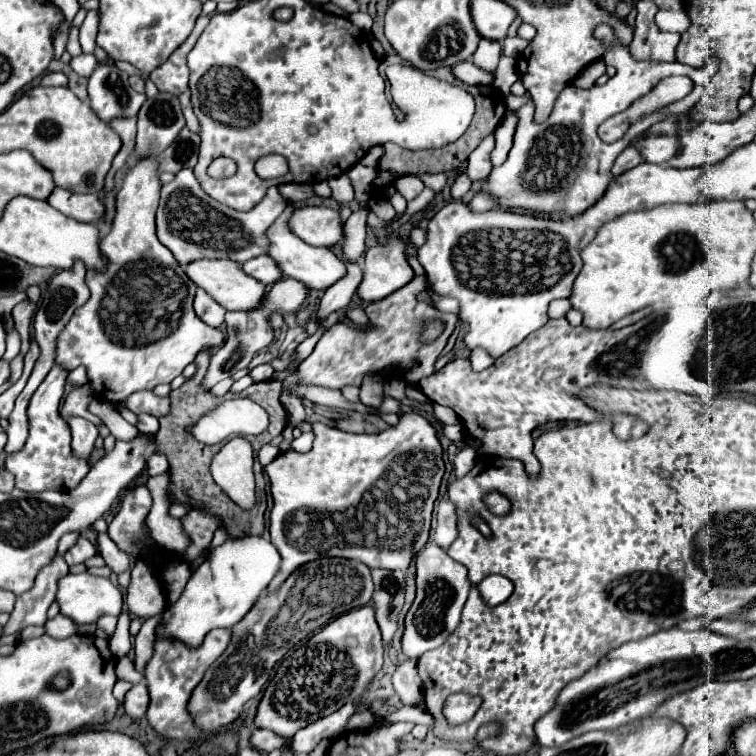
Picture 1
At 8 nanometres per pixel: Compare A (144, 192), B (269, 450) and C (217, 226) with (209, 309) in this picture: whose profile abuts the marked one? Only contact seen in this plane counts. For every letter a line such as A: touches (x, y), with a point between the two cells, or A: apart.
A: touches (199, 317)
B: apart
C: apart

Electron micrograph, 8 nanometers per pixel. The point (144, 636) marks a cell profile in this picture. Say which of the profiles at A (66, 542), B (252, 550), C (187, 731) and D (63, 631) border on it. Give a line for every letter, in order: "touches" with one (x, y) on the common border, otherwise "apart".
A: apart
B: touches (158, 624)
C: touches (152, 652)
D: apart

